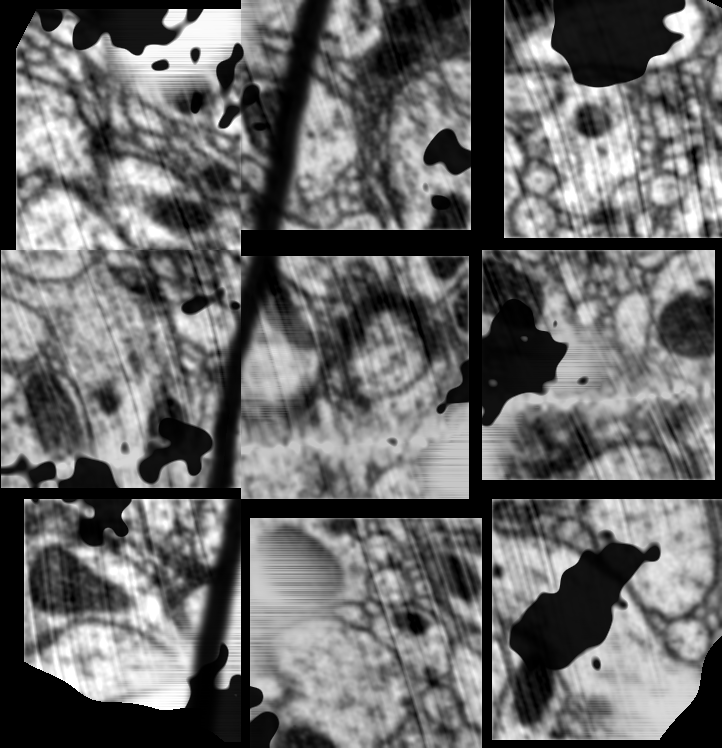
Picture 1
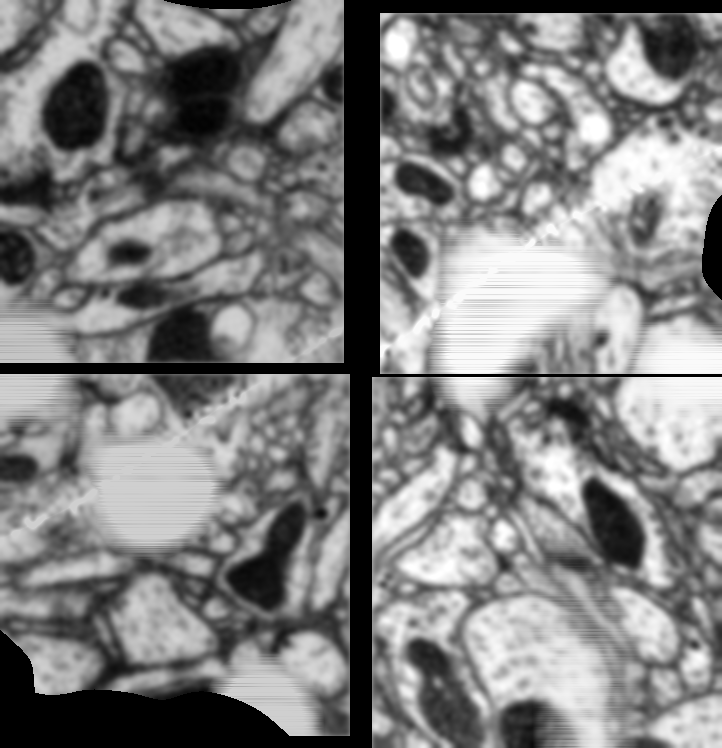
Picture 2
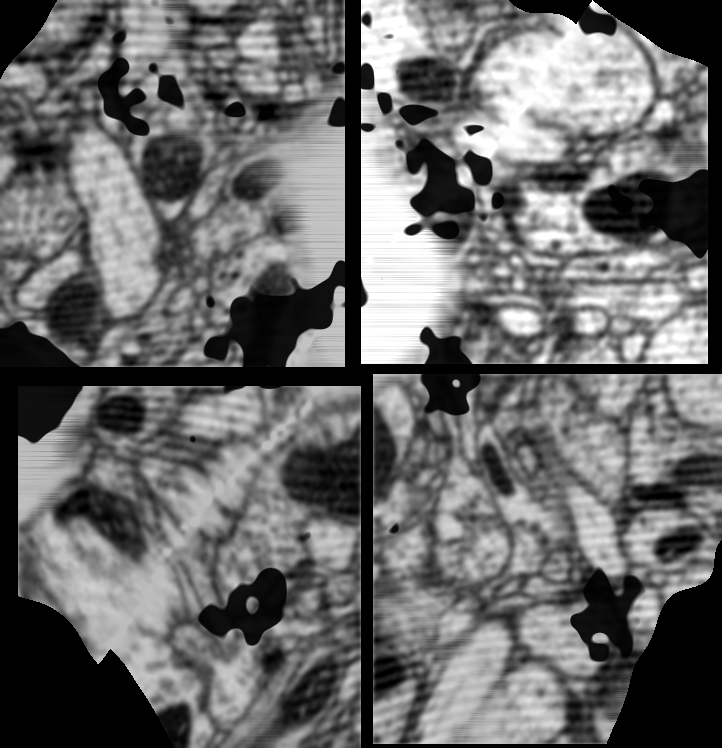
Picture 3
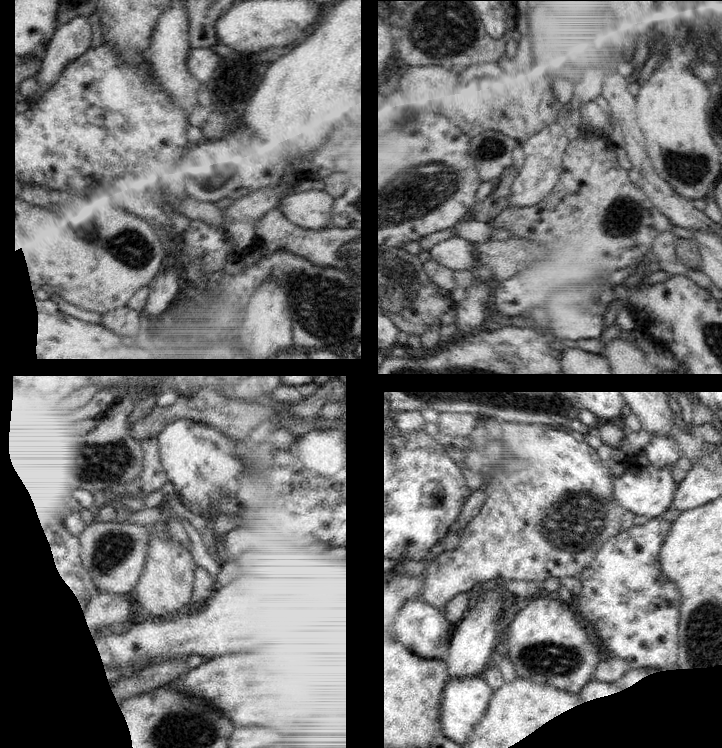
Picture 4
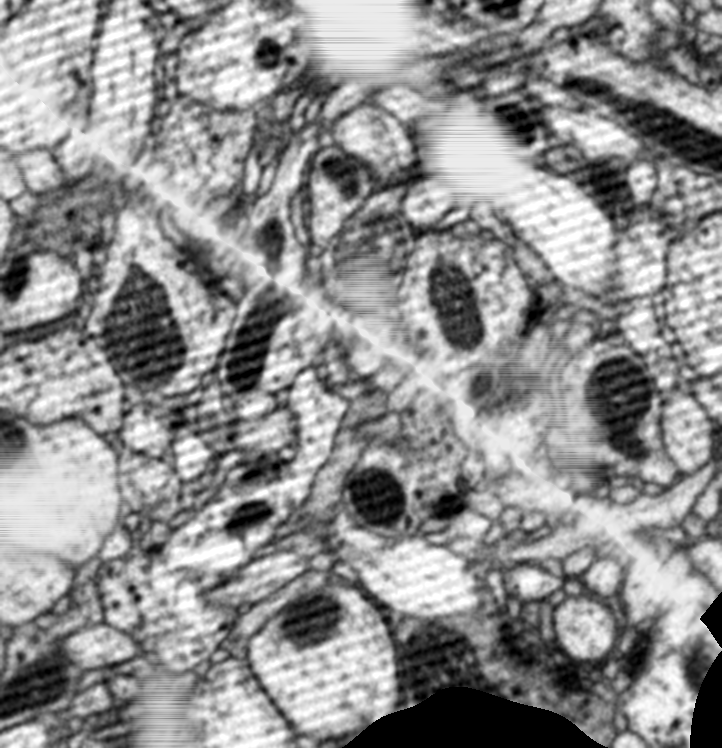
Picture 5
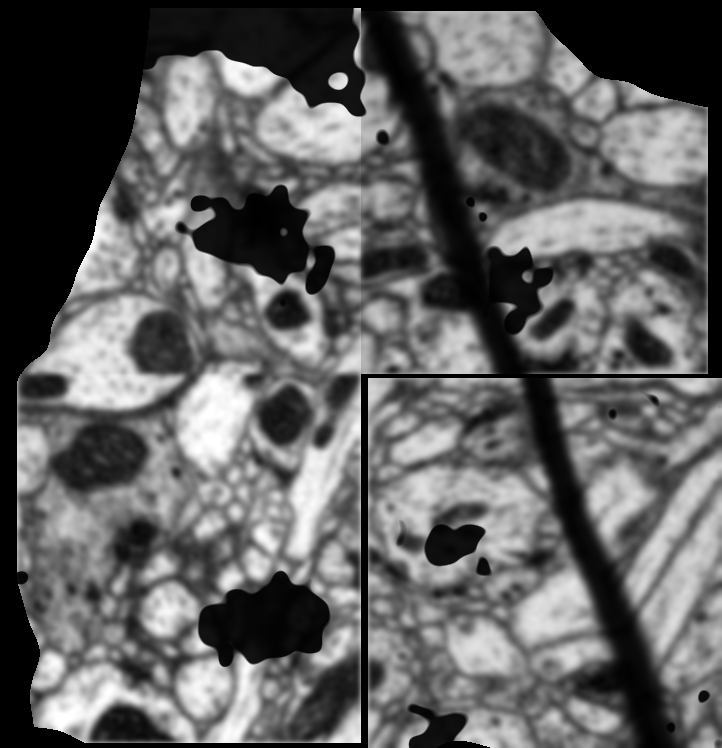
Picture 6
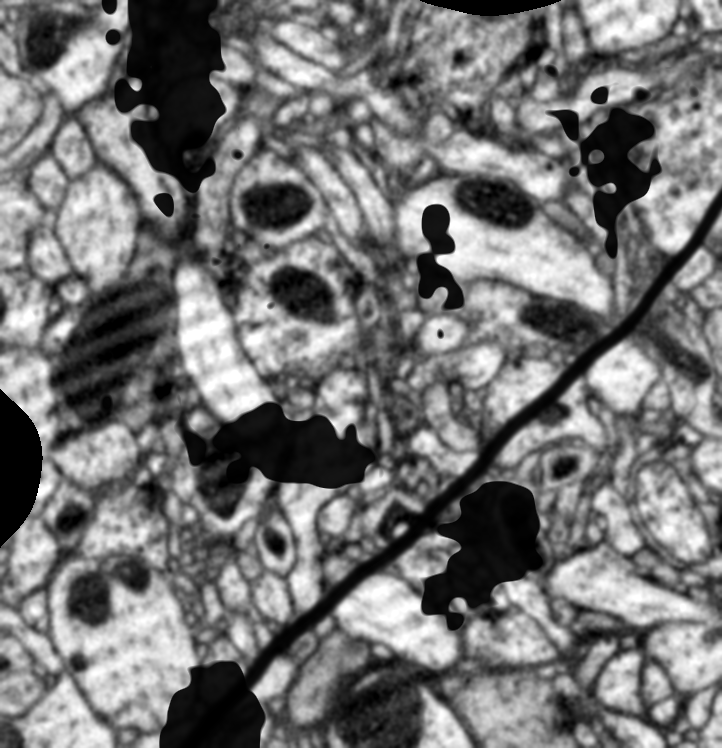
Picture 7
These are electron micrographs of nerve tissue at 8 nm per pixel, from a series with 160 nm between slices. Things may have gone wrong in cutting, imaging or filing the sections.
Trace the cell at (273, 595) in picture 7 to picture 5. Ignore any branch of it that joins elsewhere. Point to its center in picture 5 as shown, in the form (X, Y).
(194, 456)

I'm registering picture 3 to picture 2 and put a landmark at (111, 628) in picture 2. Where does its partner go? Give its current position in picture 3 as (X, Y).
(513, 666)

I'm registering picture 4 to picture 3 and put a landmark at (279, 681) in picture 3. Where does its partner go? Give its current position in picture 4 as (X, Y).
(113, 432)

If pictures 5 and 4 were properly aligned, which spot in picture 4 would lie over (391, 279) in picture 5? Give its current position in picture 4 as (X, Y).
(397, 253)

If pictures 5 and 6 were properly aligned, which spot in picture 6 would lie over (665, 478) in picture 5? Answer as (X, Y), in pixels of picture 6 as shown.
(292, 723)

